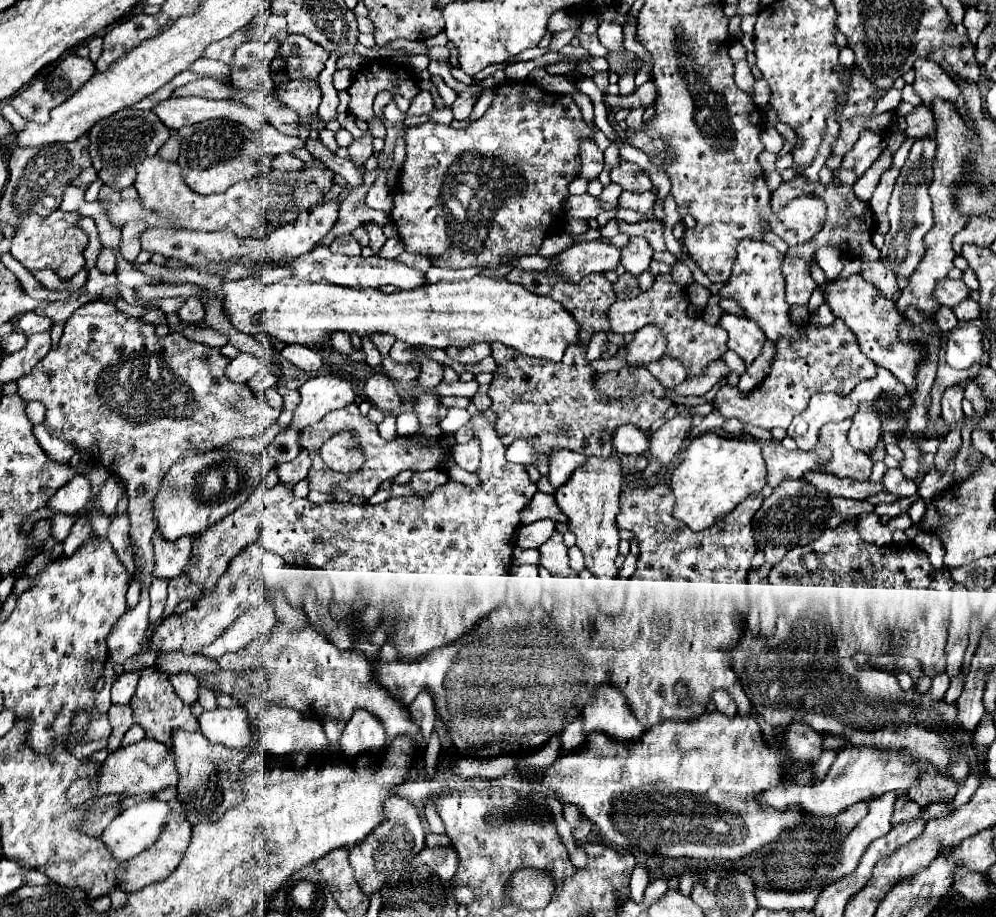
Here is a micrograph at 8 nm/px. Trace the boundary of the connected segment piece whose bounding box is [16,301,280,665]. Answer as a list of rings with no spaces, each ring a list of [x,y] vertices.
[[[90,301],[82,305],[64,325],[64,333],[56,351],[50,351],[36,367],[20,377],[18,395],[24,401],[40,401],[46,407],[44,425],[60,437],[72,441],[80,451],[92,453],[104,467],[114,471],[126,483],[128,493],[128,517],[130,517],[130,541],[136,553],[136,581],[142,587],[140,601],[134,609],[126,611],[116,629],[108,637],[110,661],[120,665],[128,657],[136,657],[142,651],[142,643],[148,631],[148,589],[154,571],[152,535],[156,521],[152,517],[152,497],[164,479],[164,473],[178,461],[186,451],[206,453],[222,447],[224,443],[238,437],[252,437],[260,429],[270,427],[280,411],[270,409],[264,397],[258,397],[248,385],[234,383],[224,375],[228,359],[220,355],[220,349],[202,343],[192,343],[178,333],[166,337],[156,335],[154,325],[146,325],[136,317],[120,313],[114,305],[104,301]]]

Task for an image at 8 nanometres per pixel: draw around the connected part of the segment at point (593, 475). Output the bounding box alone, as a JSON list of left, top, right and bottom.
[554,455,622,577]

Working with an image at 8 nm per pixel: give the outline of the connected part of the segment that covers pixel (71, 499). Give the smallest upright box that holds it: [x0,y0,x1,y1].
[48,473,92,515]

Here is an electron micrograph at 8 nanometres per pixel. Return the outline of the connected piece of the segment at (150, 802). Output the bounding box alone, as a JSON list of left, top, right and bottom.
[102,799,170,861]

